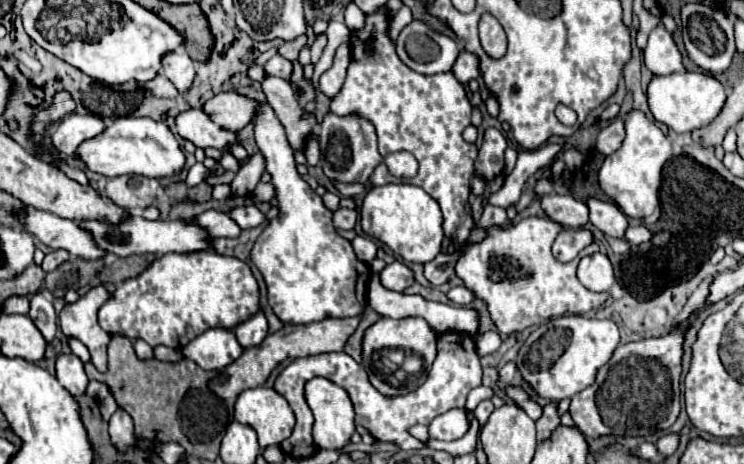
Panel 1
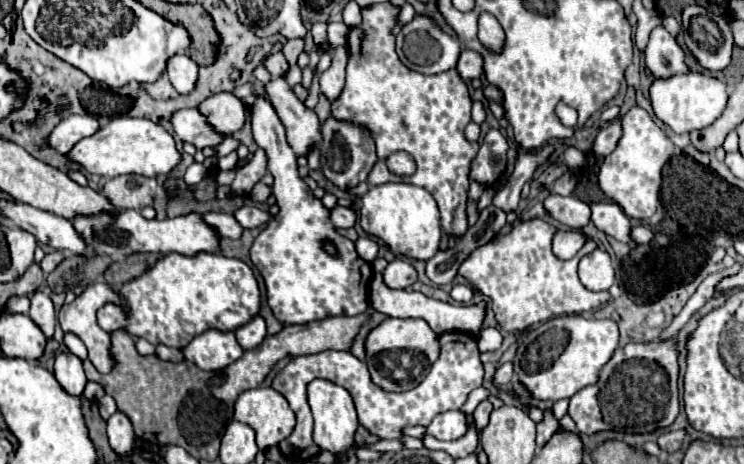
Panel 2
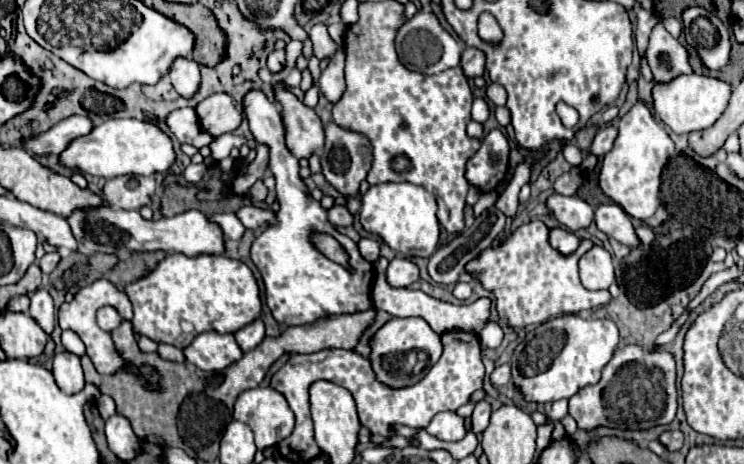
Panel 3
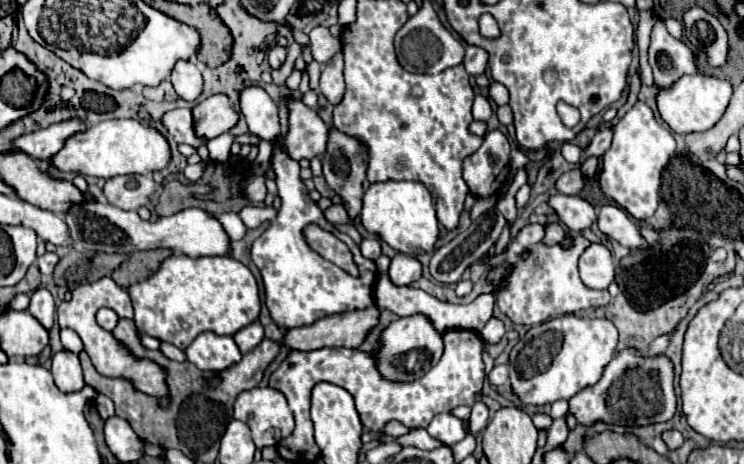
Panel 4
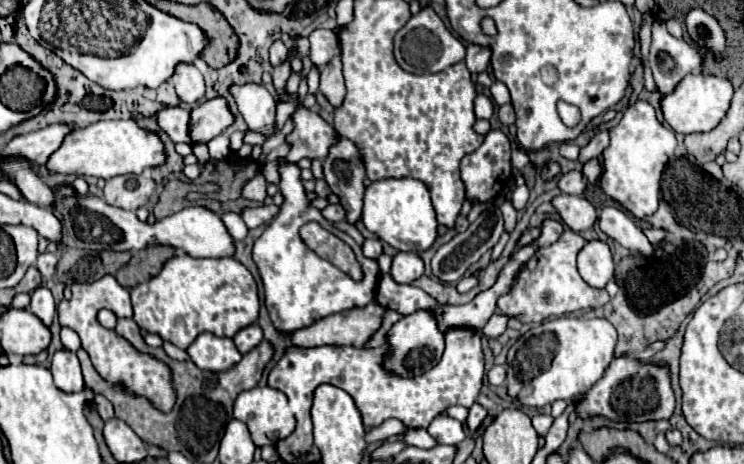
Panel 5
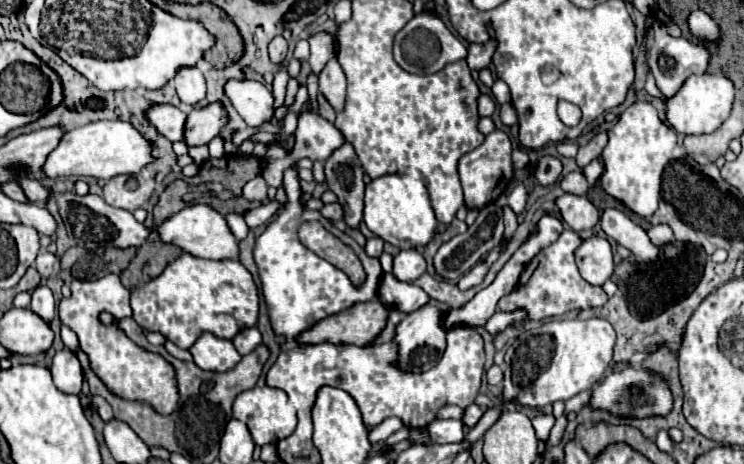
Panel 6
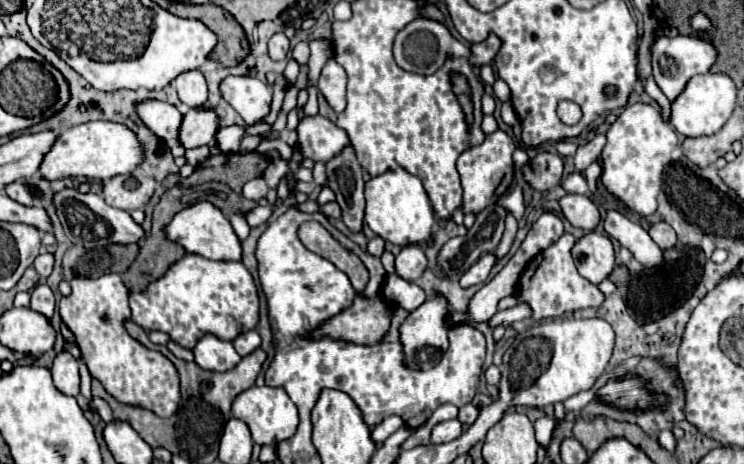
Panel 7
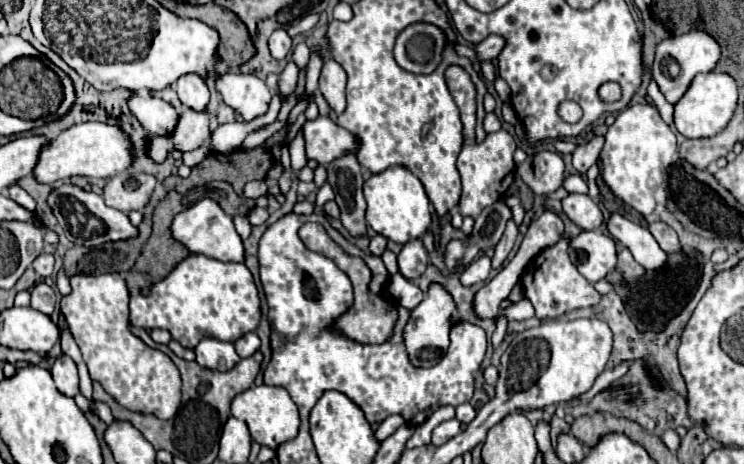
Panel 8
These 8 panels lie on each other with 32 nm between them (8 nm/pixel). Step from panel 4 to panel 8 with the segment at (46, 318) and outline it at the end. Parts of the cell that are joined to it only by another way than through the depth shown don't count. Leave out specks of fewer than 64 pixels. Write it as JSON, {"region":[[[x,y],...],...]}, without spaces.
{"region":[[[40,282],[32,288],[32,308],[44,314],[52,314],[54,312],[54,304],[56,304],[56,296],[54,290],[46,284]]]}

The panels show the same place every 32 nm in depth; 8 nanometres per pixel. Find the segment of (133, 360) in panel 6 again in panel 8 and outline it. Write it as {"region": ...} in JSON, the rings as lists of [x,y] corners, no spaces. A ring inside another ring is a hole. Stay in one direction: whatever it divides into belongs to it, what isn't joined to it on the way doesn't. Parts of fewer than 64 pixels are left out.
{"region":[[[76,274],[70,282],[72,294],[62,298],[60,310],[64,312],[70,332],[84,356],[90,378],[100,382],[102,388],[126,410],[152,414],[160,420],[172,418],[180,406],[180,372],[166,354],[148,348],[130,332],[130,292],[124,278],[120,274]],[[108,344],[112,346],[110,350]]]}

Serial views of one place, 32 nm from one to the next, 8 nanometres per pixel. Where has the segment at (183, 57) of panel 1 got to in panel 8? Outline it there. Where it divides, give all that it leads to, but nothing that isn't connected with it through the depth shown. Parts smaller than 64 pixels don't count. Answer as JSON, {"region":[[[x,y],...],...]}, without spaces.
{"region":[[[188,74],[188,76],[182,76],[178,82],[176,82],[176,92],[178,92],[178,98],[184,106],[196,110],[196,112],[204,112],[206,106],[208,106],[208,100],[210,100],[210,92],[208,92],[208,86],[204,80],[200,80],[200,76],[196,74]]]}

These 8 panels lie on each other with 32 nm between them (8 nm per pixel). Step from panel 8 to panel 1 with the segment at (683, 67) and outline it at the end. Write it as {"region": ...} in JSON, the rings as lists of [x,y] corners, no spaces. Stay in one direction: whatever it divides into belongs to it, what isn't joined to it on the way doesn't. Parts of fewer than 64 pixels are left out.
{"region":[[[656,26],[650,32],[644,48],[644,64],[654,76],[668,76],[674,72],[686,72],[682,54],[672,40],[672,34],[664,26]]]}

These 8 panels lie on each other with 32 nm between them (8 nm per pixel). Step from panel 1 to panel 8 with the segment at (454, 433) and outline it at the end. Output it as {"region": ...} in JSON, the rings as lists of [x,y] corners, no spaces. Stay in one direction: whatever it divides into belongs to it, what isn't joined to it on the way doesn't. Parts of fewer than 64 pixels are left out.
{"region":[[[456,418],[452,420],[446,420],[446,422],[440,422],[434,430],[432,430],[432,444],[440,446],[440,444],[446,444],[452,436],[456,436],[460,432],[460,422]]]}

